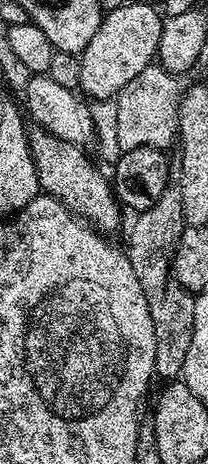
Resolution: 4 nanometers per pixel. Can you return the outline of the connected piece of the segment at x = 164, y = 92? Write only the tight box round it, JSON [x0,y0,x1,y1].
[114,63,182,150]

